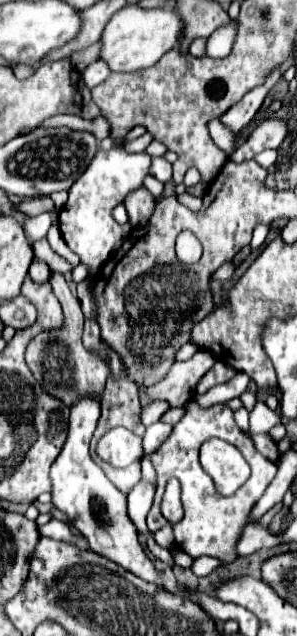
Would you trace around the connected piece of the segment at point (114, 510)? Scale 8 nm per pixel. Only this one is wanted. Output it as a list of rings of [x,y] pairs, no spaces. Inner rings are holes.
[[[85,396],[75,406],[71,406],[69,418],[69,436],[59,454],[59,458],[51,466],[51,502],[67,514],[69,524],[73,524],[89,542],[89,548],[97,554],[115,560],[119,566],[143,576],[143,580],[151,580],[161,586],[161,576],[143,552],[139,542],[139,534],[131,518],[127,516],[127,496],[123,496],[103,474],[103,470],[89,456],[89,442],[95,432],[101,408],[99,398]]]

